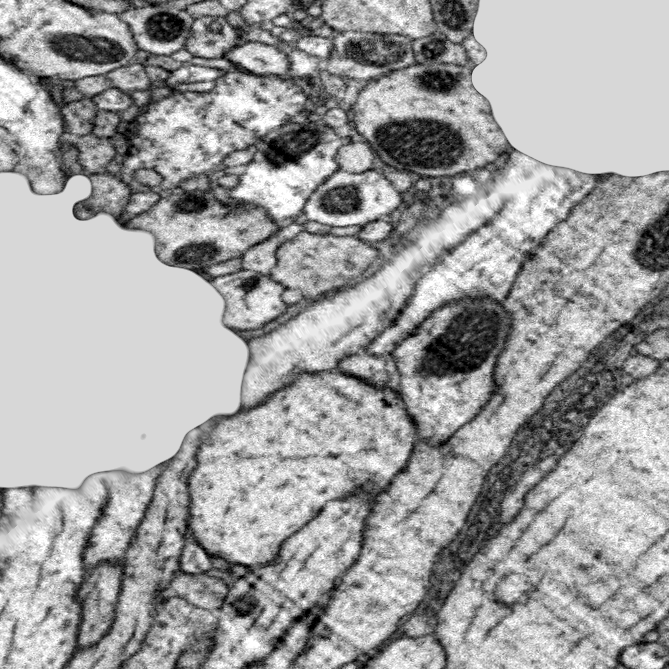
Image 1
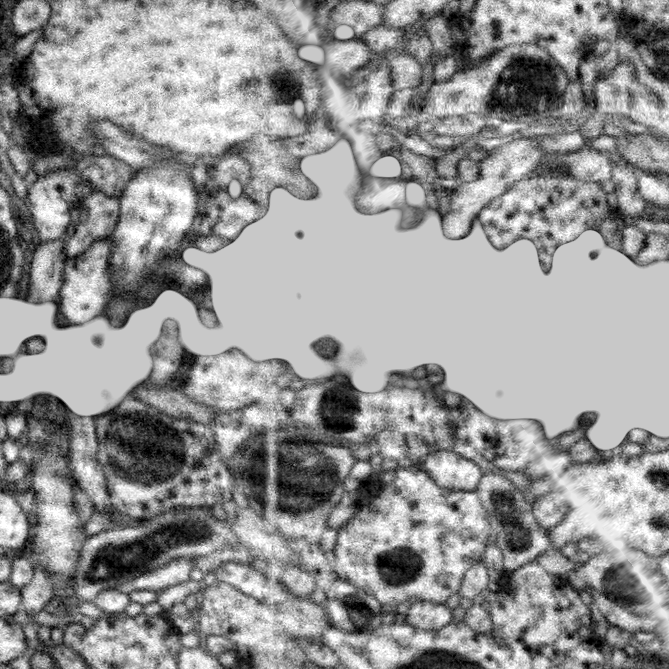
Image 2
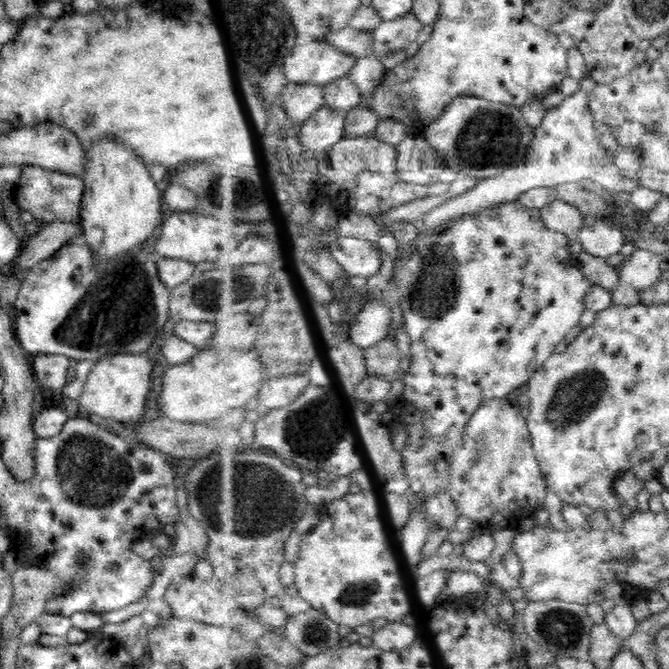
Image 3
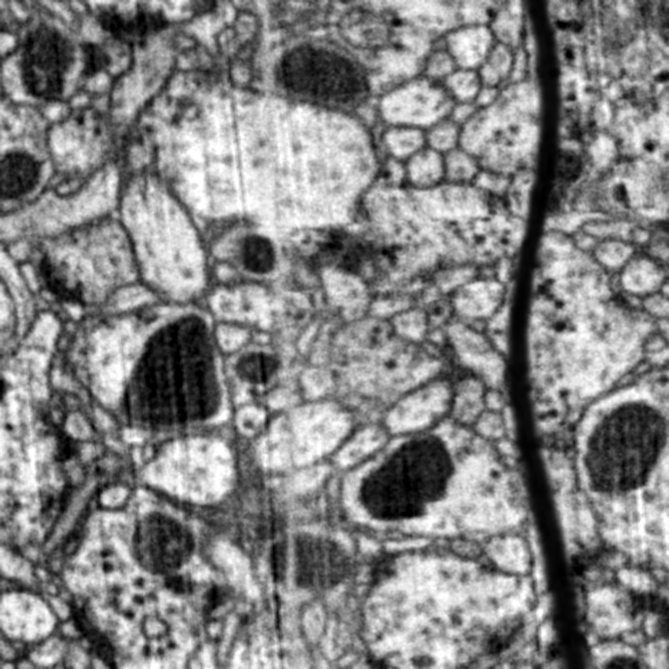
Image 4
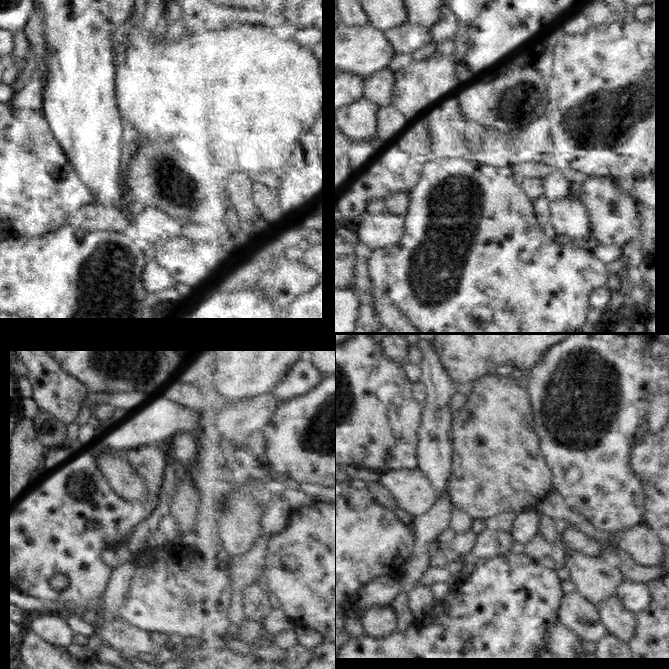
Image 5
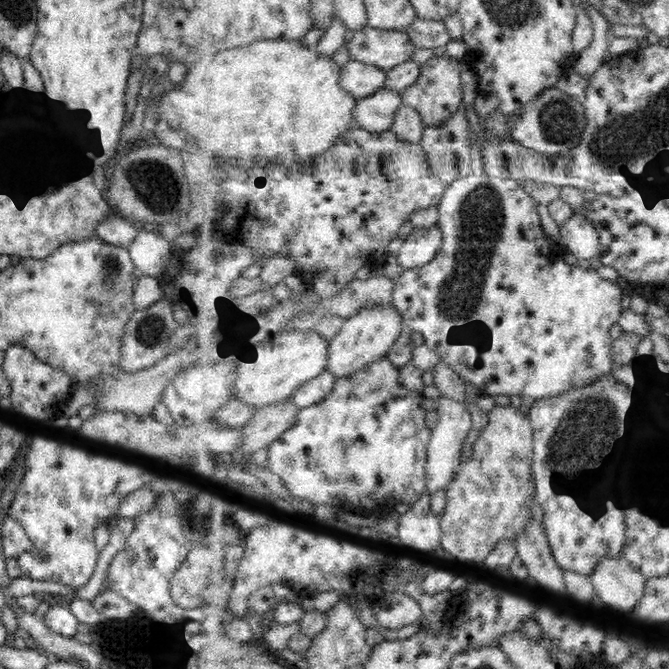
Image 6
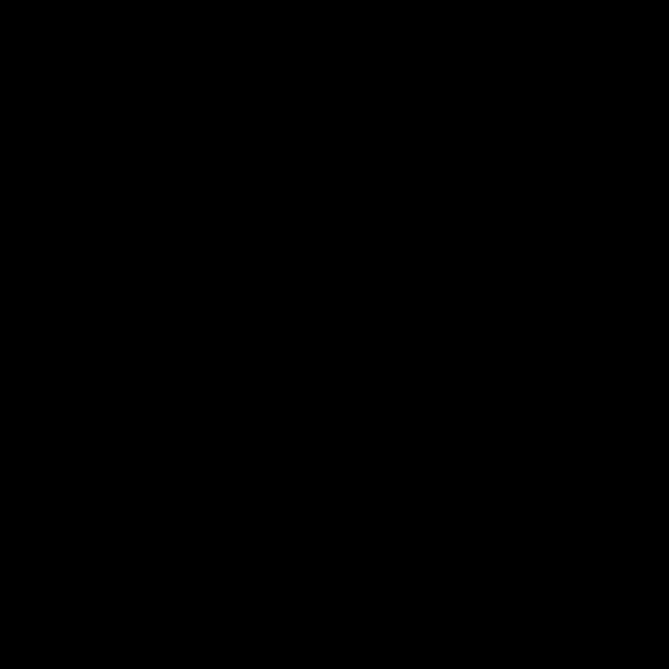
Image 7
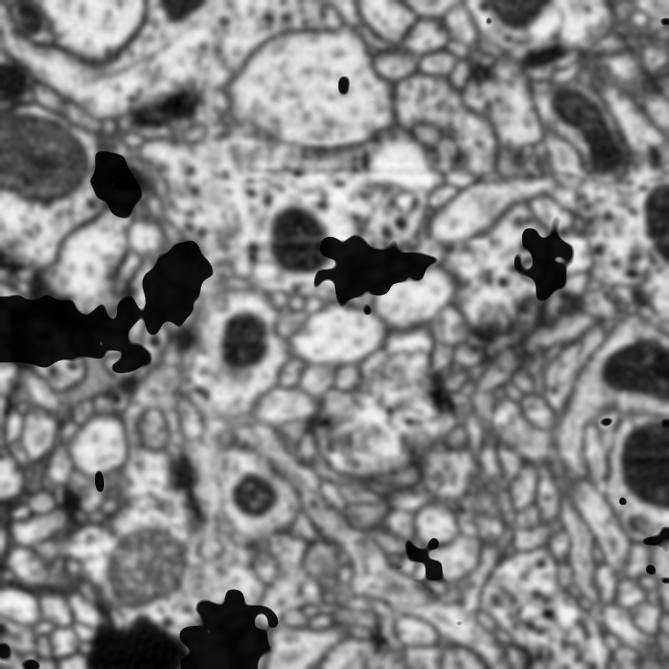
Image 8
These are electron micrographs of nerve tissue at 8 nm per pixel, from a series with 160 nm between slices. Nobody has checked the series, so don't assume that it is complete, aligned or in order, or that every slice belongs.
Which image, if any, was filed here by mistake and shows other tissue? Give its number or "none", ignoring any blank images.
1

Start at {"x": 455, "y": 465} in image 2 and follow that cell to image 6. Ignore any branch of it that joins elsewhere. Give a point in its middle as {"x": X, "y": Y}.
{"x": 421, "y": 529}

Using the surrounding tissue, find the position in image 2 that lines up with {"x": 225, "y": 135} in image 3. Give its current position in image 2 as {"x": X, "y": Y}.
{"x": 261, "y": 112}

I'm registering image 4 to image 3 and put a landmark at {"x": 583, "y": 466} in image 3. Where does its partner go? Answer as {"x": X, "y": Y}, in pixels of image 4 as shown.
{"x": 639, "y": 503}

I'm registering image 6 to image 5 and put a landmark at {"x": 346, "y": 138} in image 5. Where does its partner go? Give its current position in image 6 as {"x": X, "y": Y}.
{"x": 349, "y": 135}

